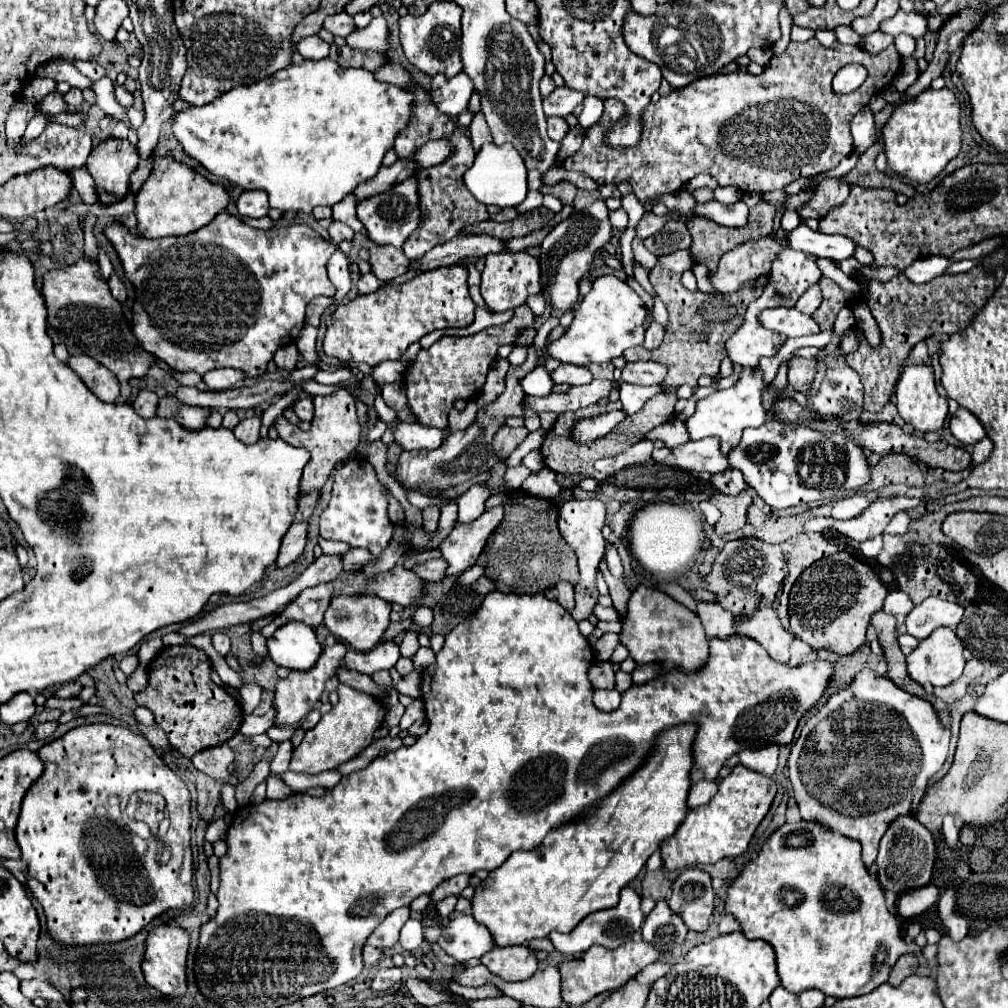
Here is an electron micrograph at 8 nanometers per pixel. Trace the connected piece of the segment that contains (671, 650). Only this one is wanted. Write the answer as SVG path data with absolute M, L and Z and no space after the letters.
M638 586L626 604L622 620L620 644L624 644L636 664L660 664L662 674L680 668L682 672L696 672L708 660L708 636L700 618L690 608L678 604L664 592Z

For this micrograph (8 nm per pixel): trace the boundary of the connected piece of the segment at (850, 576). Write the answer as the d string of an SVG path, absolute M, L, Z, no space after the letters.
M848 552L814 562L800 574L790 592L790 626L796 638L814 650L832 650L836 654L852 654L864 644L866 628L874 612L884 604L888 590L874 570Z

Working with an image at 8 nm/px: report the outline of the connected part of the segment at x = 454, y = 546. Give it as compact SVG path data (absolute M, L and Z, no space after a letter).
M504 506L486 510L476 522L468 526L454 526L452 532L442 540L442 558L448 560L448 576L460 574L472 568L484 550L488 536L500 526L504 518Z

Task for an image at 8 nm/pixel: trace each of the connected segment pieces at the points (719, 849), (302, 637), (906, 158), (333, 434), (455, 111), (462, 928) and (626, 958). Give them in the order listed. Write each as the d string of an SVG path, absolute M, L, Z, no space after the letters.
M738 764L720 784L712 800L696 810L690 810L680 828L660 846L666 870L682 870L686 866L716 864L722 858L736 858L746 852L750 838L776 796L772 778Z
M290 622L268 638L268 654L276 666L306 672L320 658L322 646L312 628L300 622Z
M928 88L914 100L900 104L900 108L896 108L884 124L882 134L886 144L884 154L888 158L888 166L908 180L928 184L960 152L960 102L948 88Z
M340 388L328 396L314 396L314 420L310 422L310 430L304 432L298 426L290 424L284 416L276 420L276 430L282 440L290 442L292 446L302 446L310 452L310 460L306 466L306 472L302 474L302 492L312 490L312 488L322 488L324 482L328 480L330 472L336 468L338 462L346 460L350 452L358 446L360 440L360 424L356 418L356 406L354 406L354 396L346 388Z
M460 72L454 78L436 74L432 78L432 90L428 94L440 112L458 116L462 110L468 108L468 100L470 100L472 92L474 92L472 80L468 80L468 76L464 76L464 72Z
M464 914L450 918L444 924L442 934L436 942L448 956L452 956L458 962L482 958L486 952L494 948L488 928L482 928L482 924L476 924L472 916Z
M628 940L616 950L606 950L604 946L592 946L586 954L580 958L564 960L558 964L560 982L562 982L562 1000L570 1006L582 1006L594 996L606 992L606 990L618 990L622 988L630 978L634 978L640 970L644 970L648 964L658 960L658 950L652 944L646 944L644 940Z

